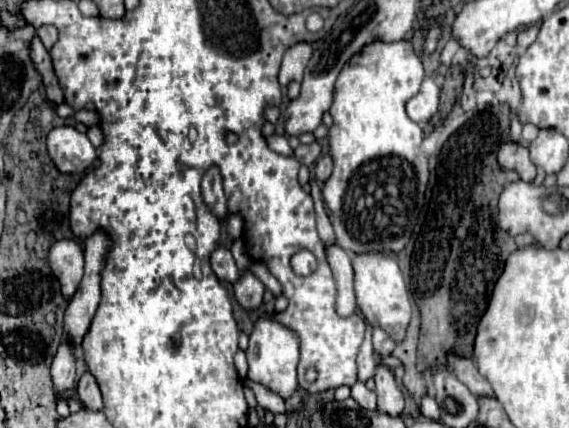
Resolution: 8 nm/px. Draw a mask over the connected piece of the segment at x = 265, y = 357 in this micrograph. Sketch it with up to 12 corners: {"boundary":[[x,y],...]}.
{"boundary":[[265,312],[247,348],[249,374],[283,398],[297,390],[299,336]]}

